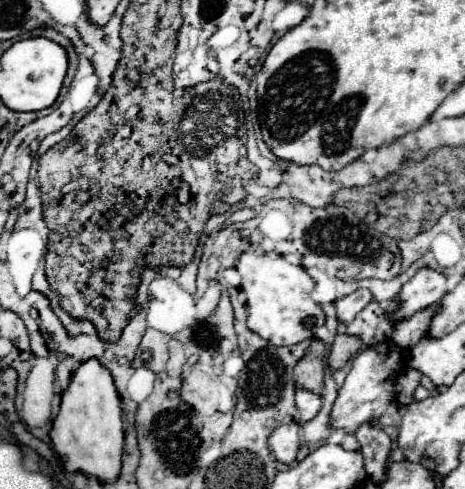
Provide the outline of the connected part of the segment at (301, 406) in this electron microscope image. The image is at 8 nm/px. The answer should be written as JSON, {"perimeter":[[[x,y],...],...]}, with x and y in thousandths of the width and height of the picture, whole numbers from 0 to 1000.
{"perimeter":[[[639,798],[634,802],[634,830],[647,847],[647,859],[660,863],[660,859],[682,851],[682,843],[690,834],[690,810],[673,806],[673,802],[660,802],[660,798]]]}

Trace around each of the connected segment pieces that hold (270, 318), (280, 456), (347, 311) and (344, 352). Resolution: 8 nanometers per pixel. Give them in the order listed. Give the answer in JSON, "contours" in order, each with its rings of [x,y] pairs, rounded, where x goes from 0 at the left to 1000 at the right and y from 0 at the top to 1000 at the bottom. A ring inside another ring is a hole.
{"contours":[[[[544,511],[523,515],[505,536],[510,556],[518,560],[518,593],[531,605],[531,671],[583,699],[587,708],[626,708],[677,687],[677,675],[695,667],[699,642],[682,618],[673,618],[673,569],[647,548],[622,540],[604,524],[548,519]],[[673,650],[677,663],[660,667],[656,654]]],[[[639,863],[604,867],[578,892],[578,920],[609,949],[626,949],[634,941],[634,933],[643,924],[643,908],[647,908],[647,892],[643,892],[643,867]]],[[[785,589],[781,593],[768,593],[733,613],[720,618],[720,630],[725,630],[725,654],[738,658],[738,663],[755,663],[763,654],[763,646],[798,618],[798,597],[789,597]]],[[[725,683],[716,708],[712,708],[712,720],[708,720],[708,736],[703,744],[712,748],[712,757],[729,757],[746,744],[746,736],[768,720],[776,716],[776,695],[768,687],[751,687],[751,683]]]]}

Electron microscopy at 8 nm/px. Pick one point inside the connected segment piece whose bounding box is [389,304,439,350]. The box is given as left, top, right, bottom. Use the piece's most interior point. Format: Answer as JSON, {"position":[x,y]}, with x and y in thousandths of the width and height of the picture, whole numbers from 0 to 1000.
{"position":[873,683]}

